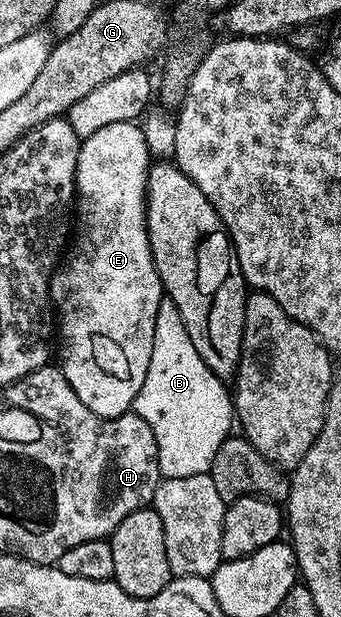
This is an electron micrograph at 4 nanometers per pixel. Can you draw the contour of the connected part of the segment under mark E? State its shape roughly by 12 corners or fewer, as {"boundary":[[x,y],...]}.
{"boundary":[[135,121],[81,141],[50,279],[64,375],[132,410],[164,285]]}

